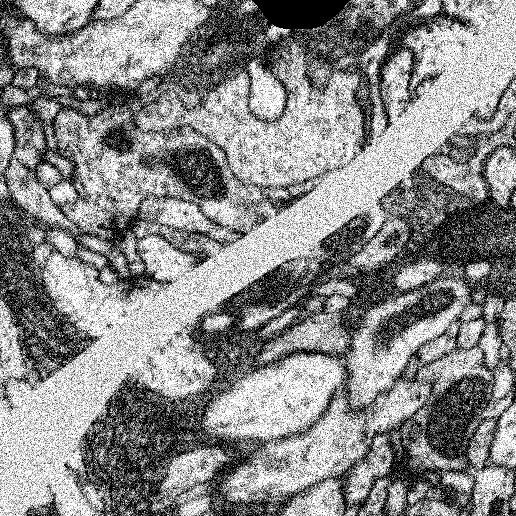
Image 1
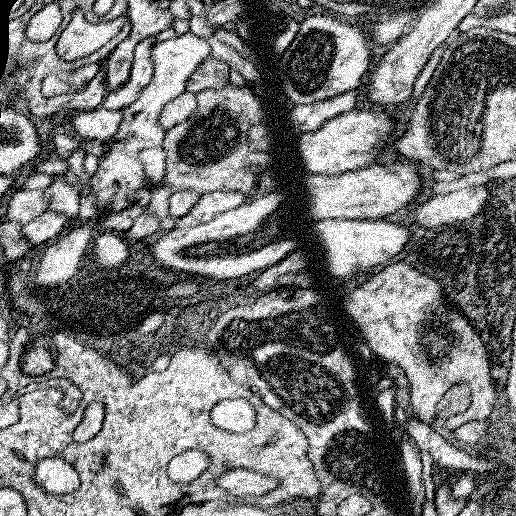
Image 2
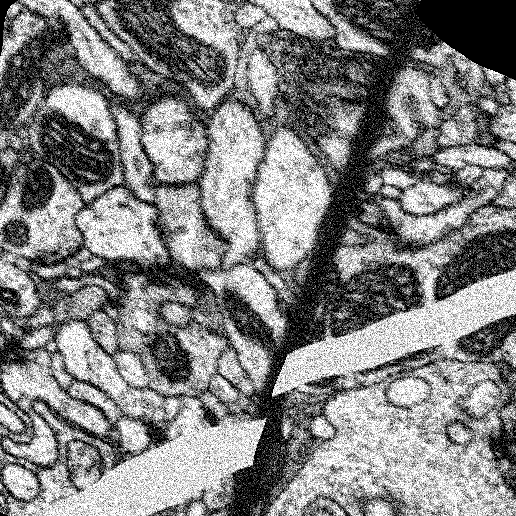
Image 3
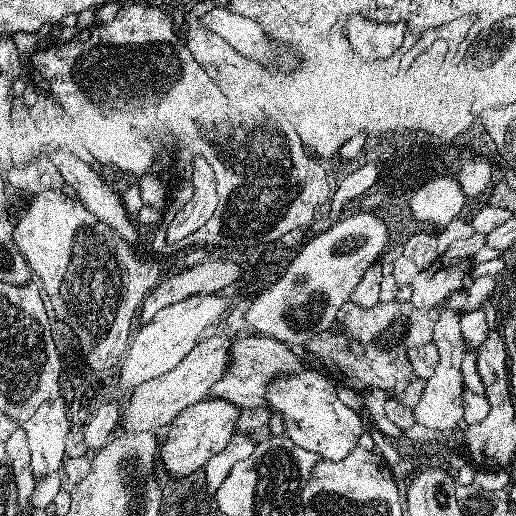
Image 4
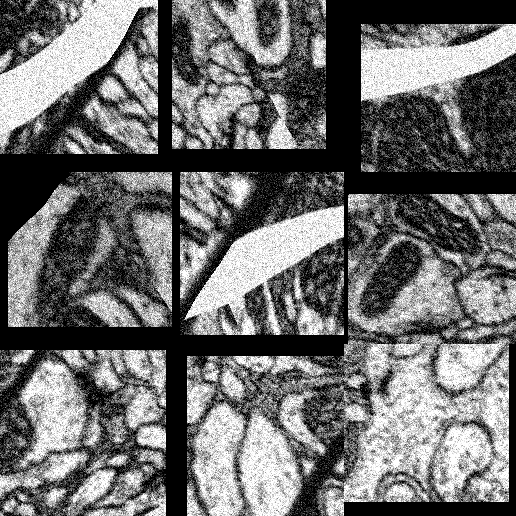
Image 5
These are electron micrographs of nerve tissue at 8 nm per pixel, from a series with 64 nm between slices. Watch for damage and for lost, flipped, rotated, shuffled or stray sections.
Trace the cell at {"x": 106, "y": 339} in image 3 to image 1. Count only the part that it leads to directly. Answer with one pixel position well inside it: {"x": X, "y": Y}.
{"x": 478, "y": 451}

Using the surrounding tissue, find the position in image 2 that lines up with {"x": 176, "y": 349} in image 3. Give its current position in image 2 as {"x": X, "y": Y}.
{"x": 225, "y": 147}

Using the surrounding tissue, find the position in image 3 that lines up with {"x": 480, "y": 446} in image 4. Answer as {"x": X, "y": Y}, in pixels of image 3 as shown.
{"x": 28, "y": 348}

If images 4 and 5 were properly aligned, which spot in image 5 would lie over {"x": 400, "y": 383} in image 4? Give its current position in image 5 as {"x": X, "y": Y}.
{"x": 143, "y": 38}

